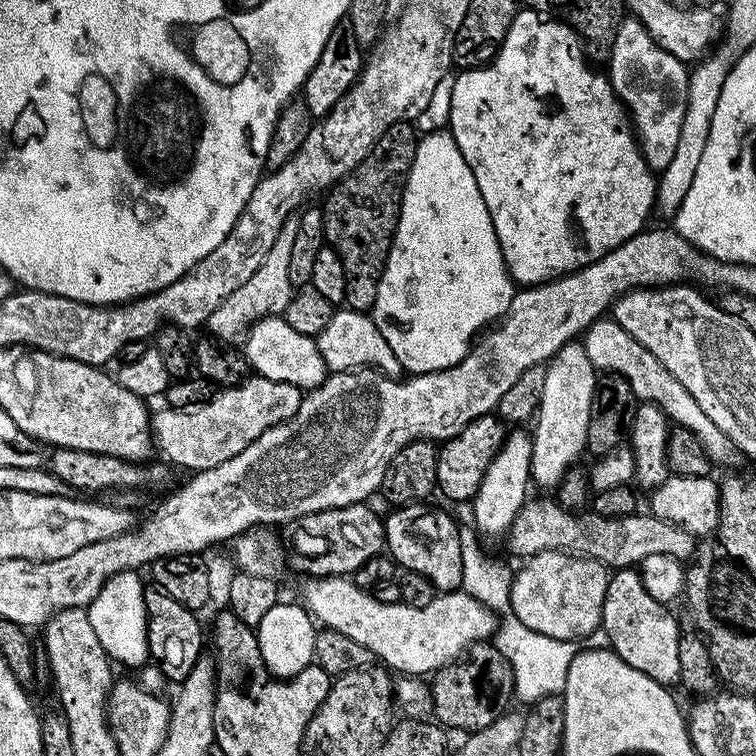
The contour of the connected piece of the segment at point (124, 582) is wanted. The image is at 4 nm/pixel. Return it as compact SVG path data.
M135 571L120 572L117 576L111 576L86 609L90 618L90 626L94 626L94 634L98 634L98 642L102 642L106 654L117 665L120 663L144 666L150 660L148 631L146 630L146 606L144 605L146 584L136 576L139 575Z

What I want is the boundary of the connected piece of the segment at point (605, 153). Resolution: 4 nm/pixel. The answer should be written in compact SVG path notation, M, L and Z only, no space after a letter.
M520 10L502 42L500 53L482 68L461 71L454 82L447 127L454 142L458 142L458 150L462 150L462 158L466 158L466 166L470 166L474 174L474 182L478 182L478 190L482 190L482 202L486 202L486 210L490 210L494 234L500 243L506 270L520 286L544 284L547 280L567 276L569 272L576 272L587 264L600 260L619 244L625 244L630 238L645 231L649 223L648 215L653 215L656 207L657 177L640 152L628 109L620 103L607 75L603 71L591 72L587 63L589 64L586 49L573 28L555 18L545 18L539 12Z

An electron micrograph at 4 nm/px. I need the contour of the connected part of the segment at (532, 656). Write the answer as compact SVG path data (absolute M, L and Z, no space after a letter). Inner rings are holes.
M466 524L459 527L463 576L461 589L501 617L492 643L510 662L513 697L518 702L520 700L525 703L524 705L531 706L542 697L561 695L565 688L566 678L569 676L570 663L577 654L590 649L609 649L609 635L601 626L582 639L556 639L546 634L538 634L537 631L530 630L528 626L523 626L517 616L512 613L510 602L509 592L512 589L513 569L510 570L508 565L488 558L482 552L480 543L482 543L480 535L473 525Z

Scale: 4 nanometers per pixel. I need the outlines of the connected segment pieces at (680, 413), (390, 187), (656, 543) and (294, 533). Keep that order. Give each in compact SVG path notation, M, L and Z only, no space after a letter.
M601 318L594 321L587 332L583 333L582 343L590 362L597 370L626 378L637 401L658 405L673 425L694 433L698 442L702 442L713 465L728 464L738 456L738 450L732 445L732 440L726 438L726 434L722 434L722 430L718 430L718 426L714 426L714 422L706 418L702 406L698 406L698 402L690 398L690 390L686 390L686 386L682 386L682 382L678 382L678 378L674 378L674 374L670 374L670 370L666 370L666 366L662 366L662 362L658 362L658 358L654 358L650 350L646 350L637 340L630 338L630 334L626 334L626 330L622 330L622 326L618 326L615 320Z
M411 123L390 126L390 130L386 130L378 142L374 142L364 161L327 189L323 197L324 238L327 247L335 250L342 258L342 270L346 270L344 304L351 311L371 313L374 298L378 298L378 282L382 282L398 226L404 187L410 166L414 166L417 139L417 129Z
M529 499L518 510L514 522L506 533L508 548L519 558L536 556L540 552L565 552L571 556L584 556L596 560L609 570L639 565L650 554L668 554L681 562L691 561L698 543L697 537L685 528L666 522L651 514L630 516L599 516L591 510L567 512L555 499Z
M367 503L351 504L341 508L331 508L330 510L318 510L314 514L306 514L302 518L291 521L287 525L288 540L286 536L286 548L290 553L290 564L297 568L303 575L308 578L317 576L342 576L347 577L349 574L358 570L362 562L370 558L381 555L385 551L384 542L384 522L383 519L368 509Z

